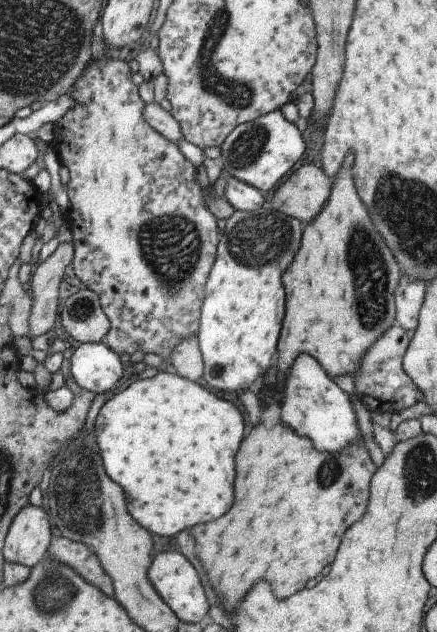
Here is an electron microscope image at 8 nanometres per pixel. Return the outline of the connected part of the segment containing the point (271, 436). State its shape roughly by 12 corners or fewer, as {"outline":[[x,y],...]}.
{"outline":[[258,423],[232,508],[190,534],[232,610],[332,562],[365,511],[364,443]]}

